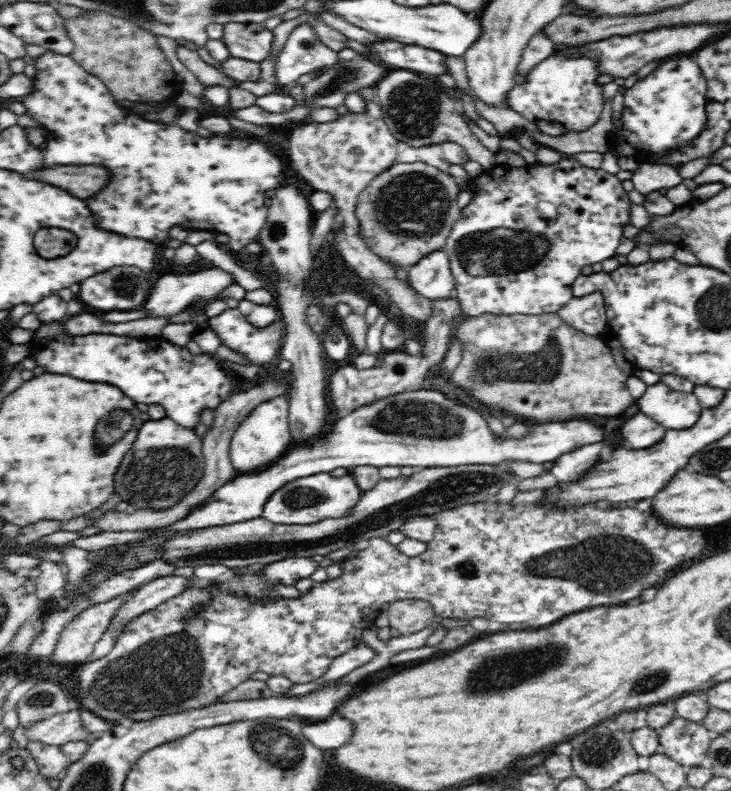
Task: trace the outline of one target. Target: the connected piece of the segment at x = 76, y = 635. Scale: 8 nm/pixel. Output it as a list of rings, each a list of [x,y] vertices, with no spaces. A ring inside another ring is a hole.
[[[134,591],[124,592],[108,602],[94,604],[80,612],[76,618],[72,618],[60,632],[50,660],[60,664],[86,663],[116,611],[133,595]]]

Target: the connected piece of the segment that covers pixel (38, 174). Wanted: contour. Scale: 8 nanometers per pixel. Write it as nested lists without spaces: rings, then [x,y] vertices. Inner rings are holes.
[[[96,165],[40,166],[27,176],[32,180],[64,189],[78,199],[88,199],[108,182],[108,169]]]

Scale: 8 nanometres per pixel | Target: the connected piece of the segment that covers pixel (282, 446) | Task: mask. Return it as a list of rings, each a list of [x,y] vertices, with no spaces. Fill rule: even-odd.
[[[287,394],[262,402],[242,420],[231,439],[230,454],[232,465],[239,473],[252,473],[268,468],[294,442],[290,433],[290,403]]]

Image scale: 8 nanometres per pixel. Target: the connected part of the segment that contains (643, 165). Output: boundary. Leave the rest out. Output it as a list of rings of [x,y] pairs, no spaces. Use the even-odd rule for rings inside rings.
[[[641,160],[631,178],[634,188],[640,194],[647,195],[652,190],[668,189],[682,182],[677,169],[664,164],[652,164]]]

